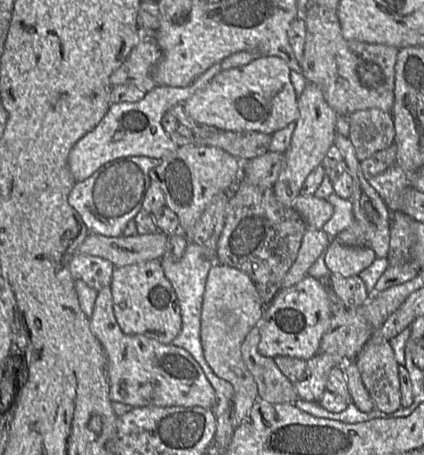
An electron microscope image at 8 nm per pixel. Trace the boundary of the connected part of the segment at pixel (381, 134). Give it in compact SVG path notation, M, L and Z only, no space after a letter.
M377 108L358 110L348 116L349 133L356 156L363 161L394 143L392 115Z

